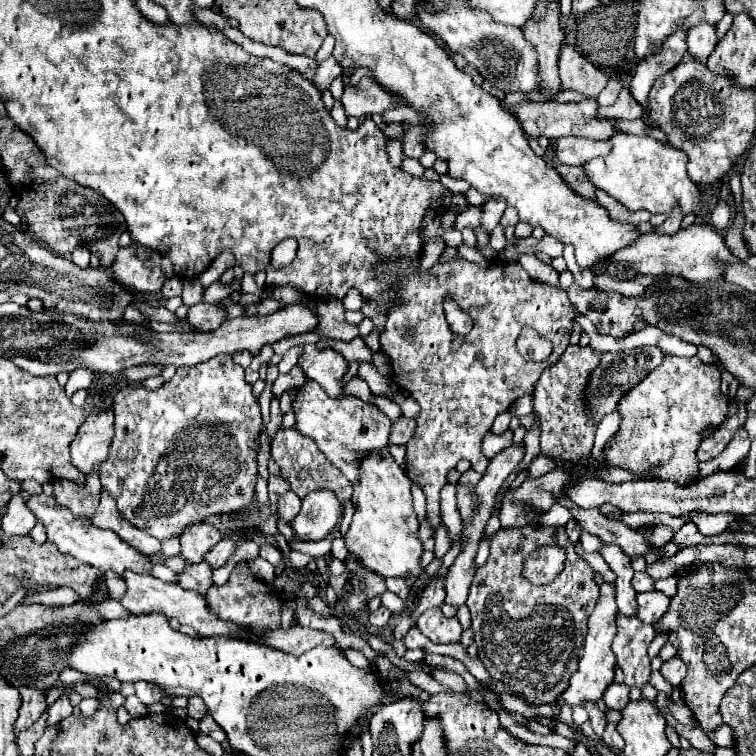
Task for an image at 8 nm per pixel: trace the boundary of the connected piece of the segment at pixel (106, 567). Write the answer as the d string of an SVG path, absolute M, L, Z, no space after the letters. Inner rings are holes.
M41 493L41 495L33 495L27 501L27 507L35 513L35 517L45 525L47 529L47 541L55 543L59 547L59 551L79 559L81 563L93 565L97 567L101 573L107 571L115 571L117 577L123 577L125 571L133 571L133 573L151 573L153 561L149 555L143 555L139 551L135 551L133 547L129 547L127 543L123 543L123 539L119 539L113 531L95 527L91 523L91 519L73 519L73 515L69 513L67 507L61 507L53 497Z

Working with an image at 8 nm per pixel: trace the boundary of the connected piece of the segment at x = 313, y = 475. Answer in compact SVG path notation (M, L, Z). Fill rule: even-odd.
M295 425L277 429L277 433L271 439L271 459L281 467L281 477L291 483L291 491L297 493L301 499L307 493L317 491L317 489L331 489L337 495L341 505L345 505L345 501L351 499L351 493L353 493L351 483L341 475L339 469L335 469L327 461L327 457L317 449L315 441L301 435Z

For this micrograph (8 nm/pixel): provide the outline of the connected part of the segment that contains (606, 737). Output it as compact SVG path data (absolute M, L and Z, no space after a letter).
M607 723L607 727L605 727L605 731L603 731L603 741L610 746L616 747L620 751L623 750L625 745L622 737L619 737L619 733L615 731L615 723Z

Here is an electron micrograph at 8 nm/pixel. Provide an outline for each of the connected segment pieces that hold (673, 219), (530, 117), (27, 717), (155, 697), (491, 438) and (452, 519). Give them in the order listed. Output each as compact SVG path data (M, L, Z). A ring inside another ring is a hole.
M678 205L672 209L670 216L664 221L663 224L654 229L655 233L672 235L681 228L683 214Z
M585 99L581 103L557 103L557 101L545 101L545 103L519 103L513 107L513 113L517 121L521 123L523 131L533 137L563 137L563 135L575 135L575 137L591 137L591 139L607 139L615 127L603 119L597 119L597 101Z
M21 687L19 689L21 693L21 707L19 707L19 717L15 721L15 731L25 731L29 729L37 719L39 715L47 709L47 703L45 703L45 693L41 689L35 689L35 687Z
M135 683L135 693L139 701L145 703L147 707L153 703L159 703L163 697L163 691L159 691L159 687L151 687L151 683Z
M505 429L499 435L489 433L489 435L485 435L485 441L483 441L483 453L491 459L499 451L503 451L503 447L509 447L511 441L513 441L513 431L511 429Z
M445 483L441 489L441 515L443 515L443 523L449 529L451 539L457 541L463 525L461 525L457 501L455 501L455 485L451 485L451 483Z

